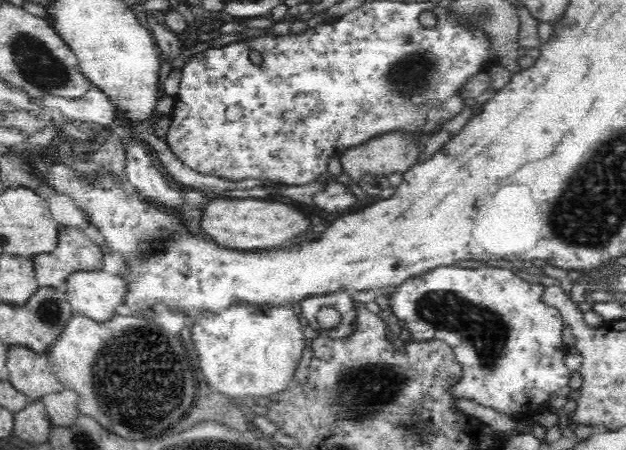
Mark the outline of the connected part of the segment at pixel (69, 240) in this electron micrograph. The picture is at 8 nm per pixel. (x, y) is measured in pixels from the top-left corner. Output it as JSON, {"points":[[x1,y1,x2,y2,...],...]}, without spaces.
{"points":[[59,227,58,245,54,252,31,259,40,288,63,288,68,277,76,272,99,272,103,269,102,248,96,245,79,227]]}

